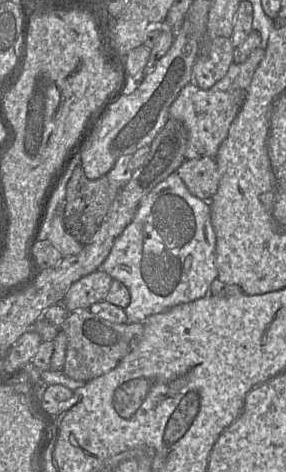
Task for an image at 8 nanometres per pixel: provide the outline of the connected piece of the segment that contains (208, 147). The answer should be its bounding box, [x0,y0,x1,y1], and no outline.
[169,48,265,160]

